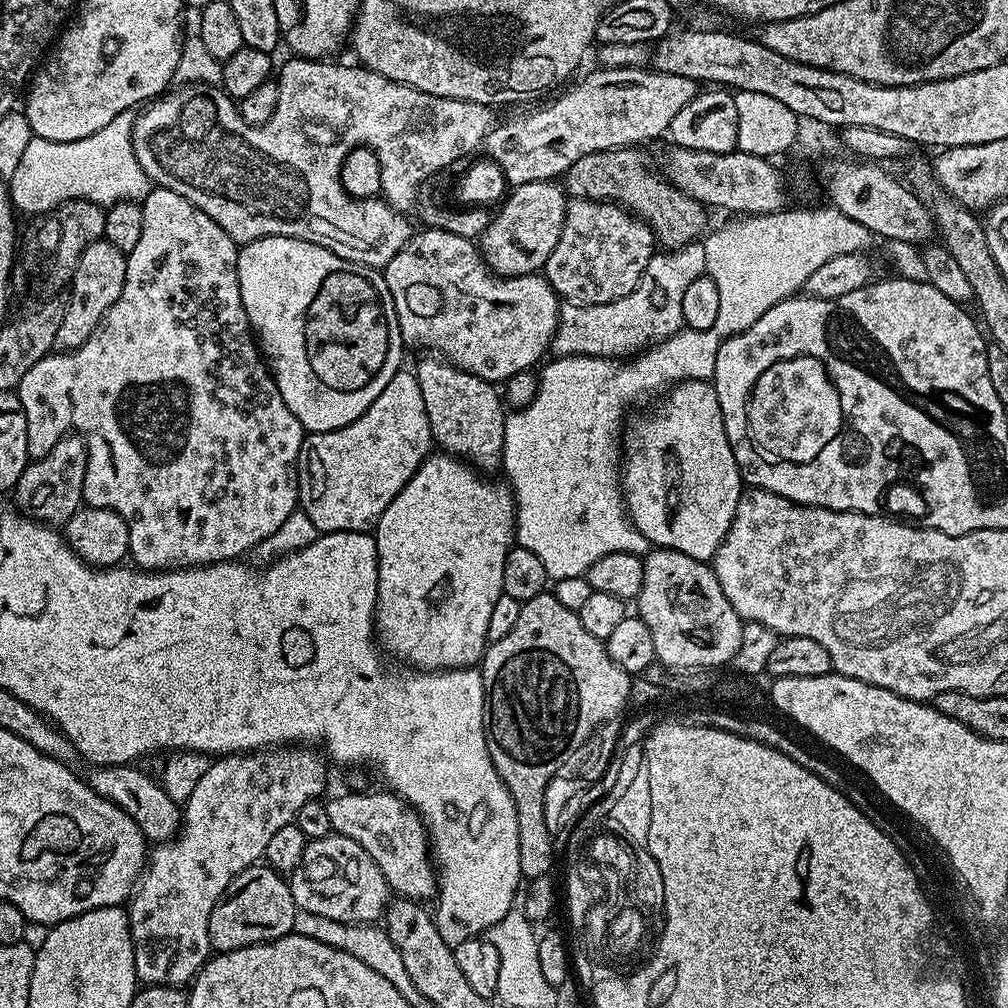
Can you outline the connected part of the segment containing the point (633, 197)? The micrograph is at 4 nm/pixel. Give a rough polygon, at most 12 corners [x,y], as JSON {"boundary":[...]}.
{"boundary":[[636,146],[578,158],[565,193],[628,209],[661,249],[697,243],[709,209]]}

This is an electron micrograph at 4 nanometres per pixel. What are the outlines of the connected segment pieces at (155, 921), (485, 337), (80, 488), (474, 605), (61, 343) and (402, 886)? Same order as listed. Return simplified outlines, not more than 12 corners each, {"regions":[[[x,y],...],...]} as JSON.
{"regions":[[[325,757],[209,763],[126,908],[141,985],[184,986],[210,914],[323,793]],[[425,227],[382,270],[409,349],[489,382],[560,325],[543,275],[498,276]],[[69,434],[14,489],[23,515],[63,525],[84,504],[88,447]],[[429,455],[376,524],[389,657],[467,668],[516,534],[507,483]],[[98,238],[78,258],[55,351],[73,352],[118,302],[127,255]],[[395,792],[329,799],[333,833],[374,858],[393,893],[437,895],[419,812]]]}

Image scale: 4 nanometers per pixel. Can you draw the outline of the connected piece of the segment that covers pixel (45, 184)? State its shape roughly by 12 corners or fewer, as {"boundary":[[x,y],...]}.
{"boundary":[[133,111],[89,138],[31,137],[8,178],[13,207],[142,202]]}

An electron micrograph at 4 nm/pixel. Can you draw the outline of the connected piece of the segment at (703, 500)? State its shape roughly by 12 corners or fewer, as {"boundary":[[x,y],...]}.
{"boundary":[[672,385],[622,433],[656,548],[716,555],[742,495],[716,385]]}

